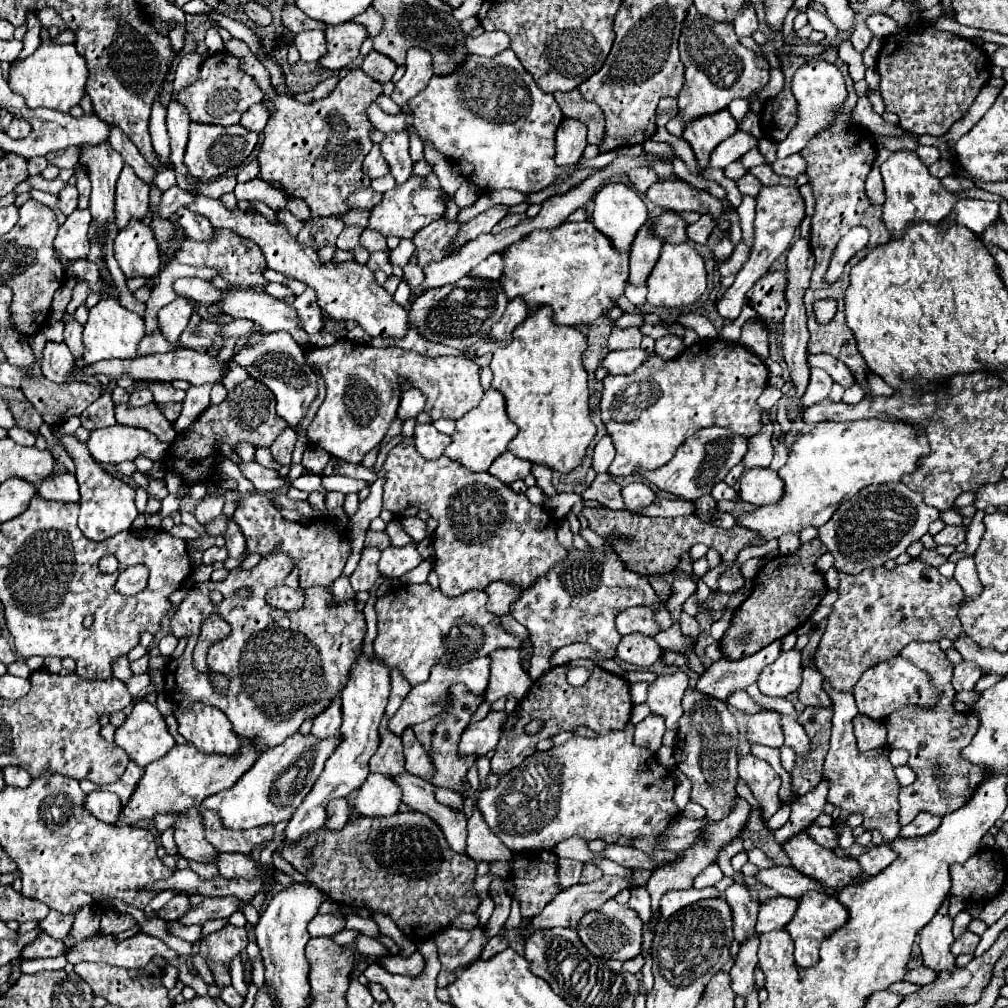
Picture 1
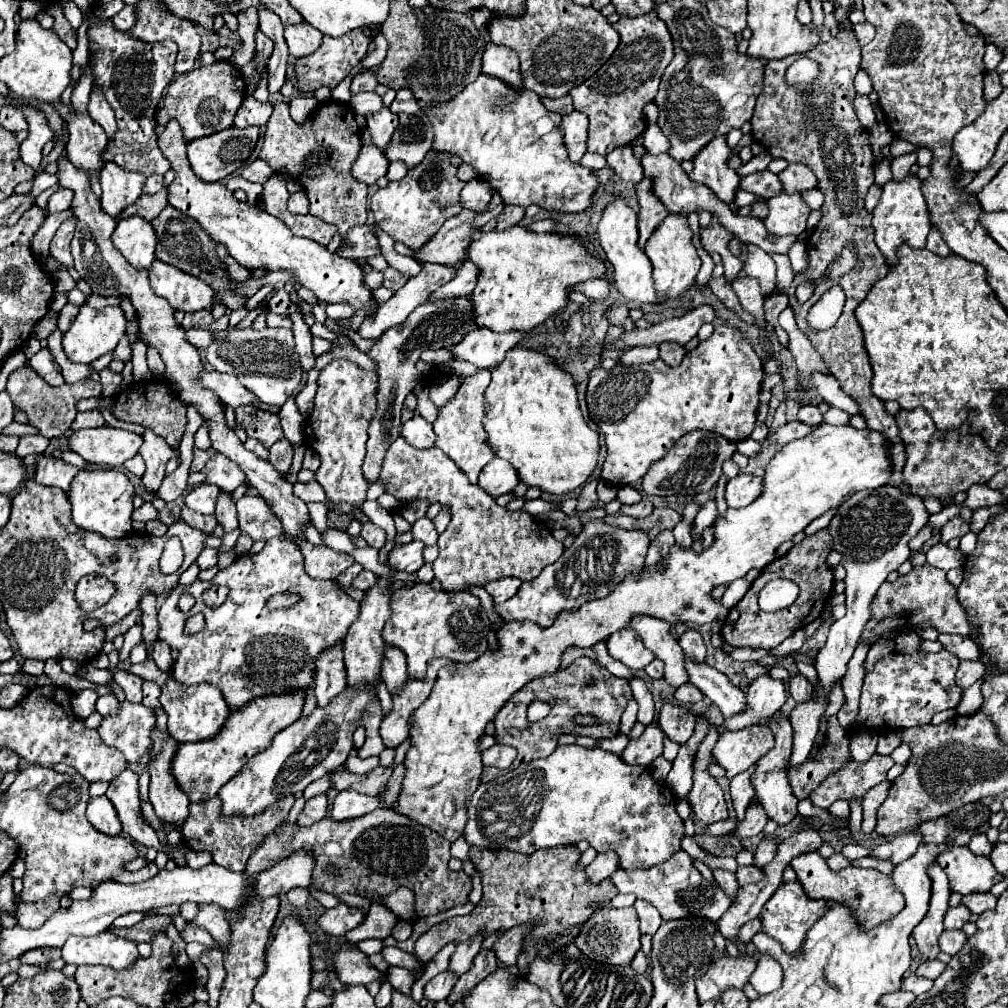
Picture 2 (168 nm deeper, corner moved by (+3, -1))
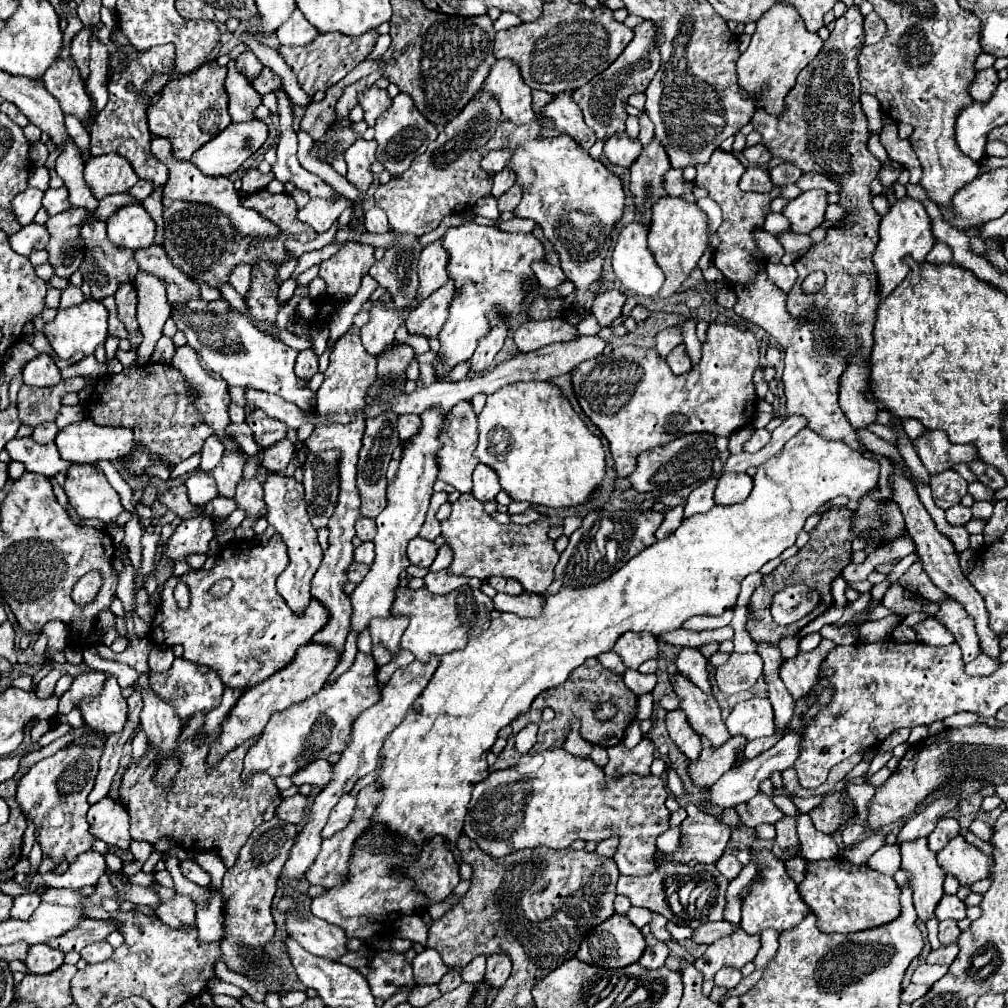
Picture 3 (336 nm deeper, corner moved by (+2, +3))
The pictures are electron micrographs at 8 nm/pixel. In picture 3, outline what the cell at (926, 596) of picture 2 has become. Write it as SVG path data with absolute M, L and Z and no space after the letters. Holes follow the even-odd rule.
M954 600L940 602L940 612L936 614L936 620L942 622L954 634L964 662L972 662L978 654L982 654L978 634L974 630L974 620L966 614L966 610L958 602Z

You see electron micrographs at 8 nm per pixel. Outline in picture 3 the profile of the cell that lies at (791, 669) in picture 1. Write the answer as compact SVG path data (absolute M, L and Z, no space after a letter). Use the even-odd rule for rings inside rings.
M752 698L752 700L736 704L726 720L726 728L730 734L744 736L746 740L772 736L774 712L768 698Z

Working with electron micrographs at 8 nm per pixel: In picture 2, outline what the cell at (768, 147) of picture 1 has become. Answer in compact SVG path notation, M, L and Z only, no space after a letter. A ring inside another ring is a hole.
M761 152L761 154L753 156L747 164L741 164L741 166L737 168L737 174L739 174L739 176L747 176L747 174L753 174L753 172L765 170L769 162L771 162L771 154L769 154L769 152Z

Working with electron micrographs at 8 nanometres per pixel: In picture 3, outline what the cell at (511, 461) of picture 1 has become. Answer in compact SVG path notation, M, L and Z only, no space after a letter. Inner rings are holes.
M478 464L474 474L472 474L472 480L474 480L474 488L472 488L472 494L474 498L478 498L480 502L488 502L488 500L494 500L496 494L500 492L500 484L498 484L498 476L494 470L490 470L490 466L486 464Z

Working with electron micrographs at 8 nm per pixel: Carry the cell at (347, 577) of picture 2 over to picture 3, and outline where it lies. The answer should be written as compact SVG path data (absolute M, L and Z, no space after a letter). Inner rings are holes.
M362 542L362 544L354 550L354 560L356 560L356 562L370 564L370 562L374 560L374 544L372 544L372 542Z

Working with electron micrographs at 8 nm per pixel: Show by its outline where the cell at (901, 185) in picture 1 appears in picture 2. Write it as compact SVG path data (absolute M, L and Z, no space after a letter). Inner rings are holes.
M909 174L903 180L889 180L883 186L883 196L873 210L873 228L875 228L875 244L887 258L887 264L897 262L895 250L905 242L913 248L925 246L925 238L931 230L931 218L929 218L929 206L921 192L921 184L923 182L919 176Z

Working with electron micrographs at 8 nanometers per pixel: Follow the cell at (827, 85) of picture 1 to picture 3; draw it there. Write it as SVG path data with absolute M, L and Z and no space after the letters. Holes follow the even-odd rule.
M780 164L780 166L772 168L772 170L768 170L768 174L770 174L770 180L774 182L774 186L792 184L802 176L802 172L794 164Z

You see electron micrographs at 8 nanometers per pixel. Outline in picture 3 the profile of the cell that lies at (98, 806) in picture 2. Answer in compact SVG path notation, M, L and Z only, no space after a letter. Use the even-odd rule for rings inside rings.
M102 798L88 810L88 824L90 834L94 838L106 842L110 848L128 850L130 848L130 818L122 804L112 798Z

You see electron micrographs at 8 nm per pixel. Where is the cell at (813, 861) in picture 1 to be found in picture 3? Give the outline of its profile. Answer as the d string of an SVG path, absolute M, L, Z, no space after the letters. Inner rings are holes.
M836 856L830 860L808 862L808 874L798 884L798 892L808 908L818 918L818 930L830 932L860 932L884 926L900 916L900 888L892 876L870 870L868 866L854 866Z

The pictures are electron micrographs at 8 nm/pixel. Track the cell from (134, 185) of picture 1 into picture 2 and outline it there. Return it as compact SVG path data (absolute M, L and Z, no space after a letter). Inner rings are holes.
M107 162L101 172L101 206L103 210L119 220L121 212L135 204L137 198L143 194L145 176L139 172L129 172L115 162Z

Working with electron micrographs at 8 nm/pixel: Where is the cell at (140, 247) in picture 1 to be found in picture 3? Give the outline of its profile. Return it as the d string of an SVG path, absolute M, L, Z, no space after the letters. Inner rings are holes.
M132 202L118 208L114 214L110 214L110 220L106 220L108 238L116 246L124 246L130 250L152 246L154 228L154 220L140 202Z

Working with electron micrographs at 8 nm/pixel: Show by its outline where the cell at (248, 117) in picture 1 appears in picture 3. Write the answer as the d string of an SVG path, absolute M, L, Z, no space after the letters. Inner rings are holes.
M234 62L228 64L226 94L232 122L252 120L252 112L262 104L262 96L254 88L250 88L250 82L242 74L238 74Z

